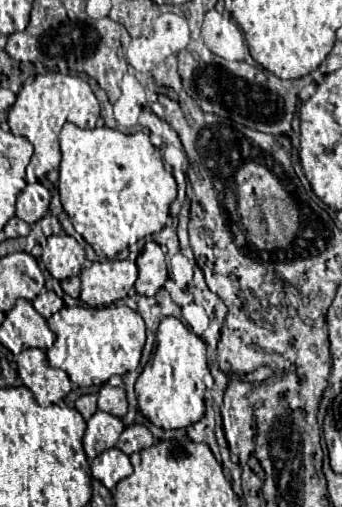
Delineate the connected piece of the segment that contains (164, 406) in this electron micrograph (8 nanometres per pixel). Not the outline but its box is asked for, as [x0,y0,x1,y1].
[135,317,205,429]

